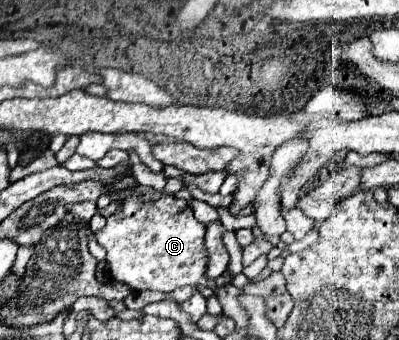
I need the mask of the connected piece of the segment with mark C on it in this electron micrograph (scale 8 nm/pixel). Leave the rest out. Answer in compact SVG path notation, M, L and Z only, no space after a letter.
M163 196L153 204L141 202L139 198L125 198L123 210L117 210L117 214L109 216L105 228L101 228L95 234L97 242L107 250L107 268L109 268L111 280L127 284L137 292L143 292L143 290L173 292L177 288L191 286L191 280L195 280L197 286L215 288L215 282L205 278L207 258L205 258L203 236L205 236L205 226L195 220L191 206L185 200L179 200L175 196Z

